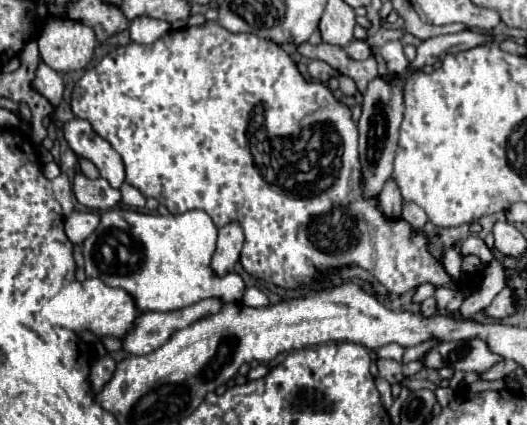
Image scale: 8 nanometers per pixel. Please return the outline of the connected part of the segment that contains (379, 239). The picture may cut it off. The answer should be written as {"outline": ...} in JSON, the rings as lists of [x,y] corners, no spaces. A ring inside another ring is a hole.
{"outline":[[[205,22],[203,26],[169,30],[163,38],[159,38],[159,42],[155,42],[151,46],[143,46],[143,44],[135,44],[135,42],[131,42],[127,46],[119,46],[113,52],[109,52],[97,66],[89,68],[85,72],[85,76],[75,84],[71,108],[77,118],[89,120],[93,130],[103,140],[107,140],[113,146],[113,150],[119,152],[119,156],[125,162],[125,176],[127,176],[125,182],[139,188],[145,198],[155,198],[161,204],[165,202],[165,206],[169,208],[171,214],[181,214],[187,210],[201,208],[213,218],[217,228],[225,226],[231,220],[241,222],[243,232],[245,232],[245,248],[241,252],[241,264],[255,278],[261,278],[261,280],[271,282],[281,288],[301,288],[311,282],[317,282],[321,278],[321,272],[327,274],[327,272],[335,272],[343,266],[355,264],[355,266],[361,266],[367,272],[371,272],[391,294],[397,294],[397,296],[411,292],[421,284],[433,284],[435,288],[453,286],[455,290],[459,290],[459,284],[445,272],[443,262],[429,252],[429,238],[425,232],[411,228],[409,222],[405,222],[403,218],[387,218],[379,210],[377,198],[375,198],[375,202],[371,202],[371,198],[363,198],[363,188],[359,186],[357,126],[351,120],[351,110],[343,102],[339,102],[323,82],[309,84],[301,76],[301,72],[297,70],[297,66],[289,58],[289,54],[283,52],[271,40],[259,38],[255,34],[233,34],[233,32],[225,30],[223,26],[219,26],[217,22]],[[307,132],[309,132],[311,144],[301,146],[299,138]]]}

